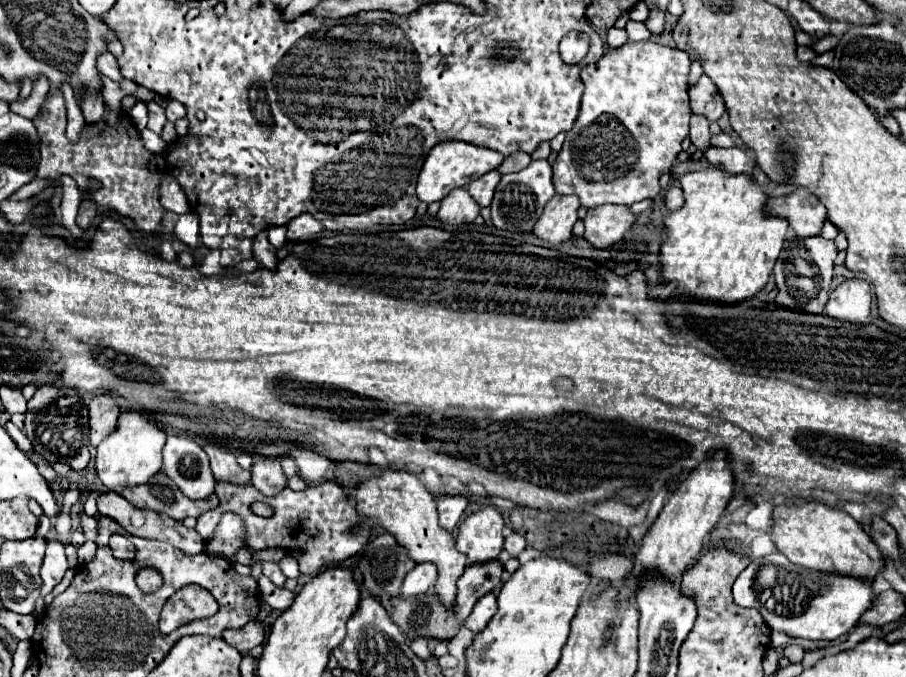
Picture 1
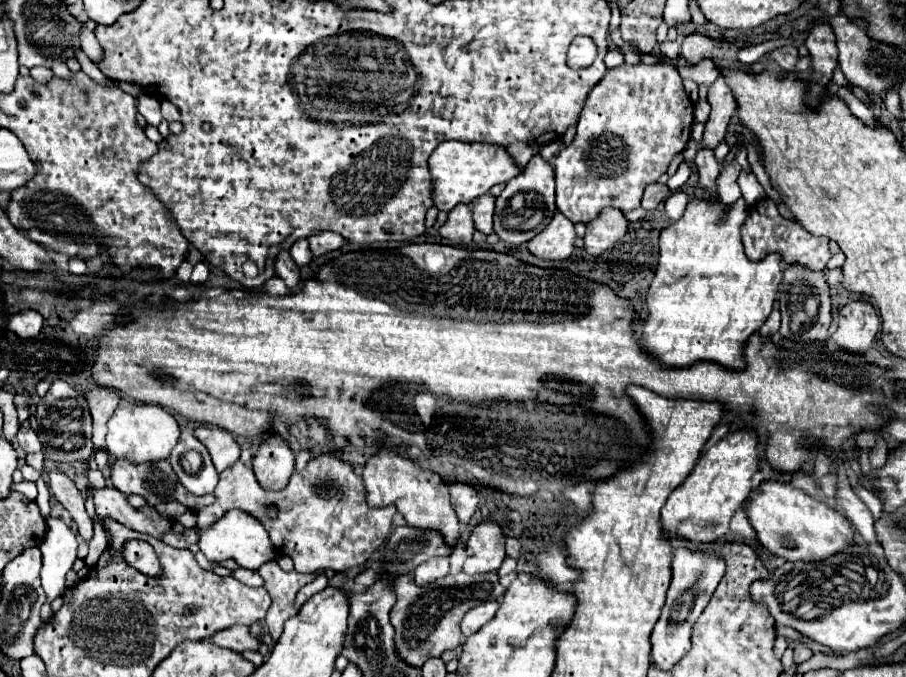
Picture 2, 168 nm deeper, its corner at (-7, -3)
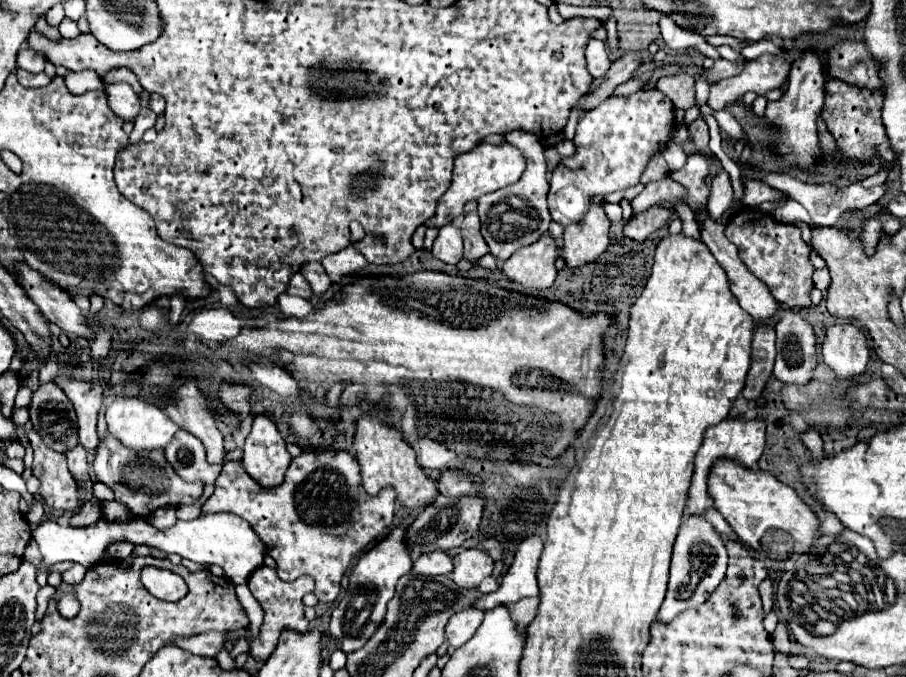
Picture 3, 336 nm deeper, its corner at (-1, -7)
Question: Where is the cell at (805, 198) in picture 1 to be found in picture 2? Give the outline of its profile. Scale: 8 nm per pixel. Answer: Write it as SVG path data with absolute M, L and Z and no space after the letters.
M761 198L755 204L749 206L749 214L747 220L741 226L741 240L745 246L745 254L749 260L763 260L767 254L775 252L781 256L781 260L791 266L803 266L809 268L813 272L823 272L827 260L831 258L829 254L829 240L823 236L811 236L799 222L789 222L785 220L779 212L777 206L771 198Z

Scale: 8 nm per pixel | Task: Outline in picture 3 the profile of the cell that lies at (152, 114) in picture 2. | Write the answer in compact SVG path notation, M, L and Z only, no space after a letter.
M107 84L105 94L109 96L111 110L125 122L133 122L141 110L141 100L129 84Z

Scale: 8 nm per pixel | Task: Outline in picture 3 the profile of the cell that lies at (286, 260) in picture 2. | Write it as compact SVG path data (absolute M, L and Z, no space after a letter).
M295 272L293 276L291 276L291 282L289 282L289 286L287 286L287 294L295 294L295 296L301 296L301 298L311 298L311 286L309 286L309 282L299 274L299 272Z

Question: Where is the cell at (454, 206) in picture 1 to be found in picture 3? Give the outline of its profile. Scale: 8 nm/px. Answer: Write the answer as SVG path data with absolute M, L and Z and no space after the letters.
M445 224L439 228L439 236L433 242L433 256L447 262L457 264L463 258L463 244L461 244L461 228L455 224Z

